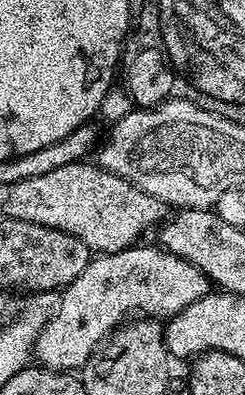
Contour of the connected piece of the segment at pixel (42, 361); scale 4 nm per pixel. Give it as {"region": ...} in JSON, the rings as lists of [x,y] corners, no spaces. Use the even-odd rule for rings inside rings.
{"region":[[[136,243],[130,249],[92,256],[85,271],[81,271],[73,283],[61,290],[55,314],[52,312],[48,316],[43,330],[35,340],[33,357],[42,368],[56,371],[82,370],[83,364],[95,354],[95,350],[128,319],[170,319],[185,311],[189,303],[197,303],[197,299],[212,292],[213,282],[196,265],[173,255],[165,248],[143,244]]]}

